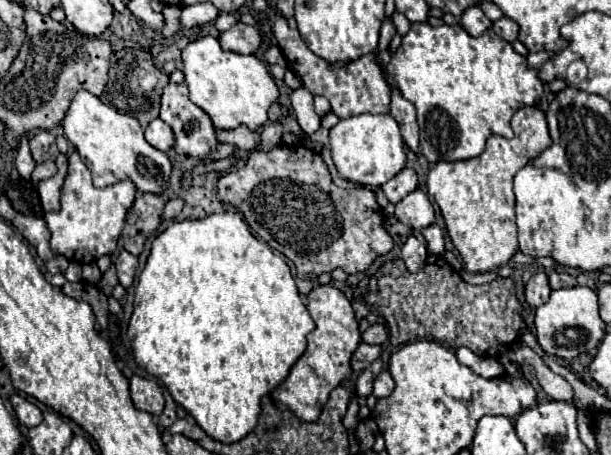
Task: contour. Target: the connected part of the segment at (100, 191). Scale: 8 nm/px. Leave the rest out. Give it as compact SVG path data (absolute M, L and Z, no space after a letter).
M69 154L69 170L61 186L61 208L55 214L45 212L43 216L51 232L53 252L79 264L91 264L97 262L97 258L101 258L103 254L113 254L133 200L135 186L131 180L123 180L107 188L95 188L91 182L91 172L87 170L79 154Z

